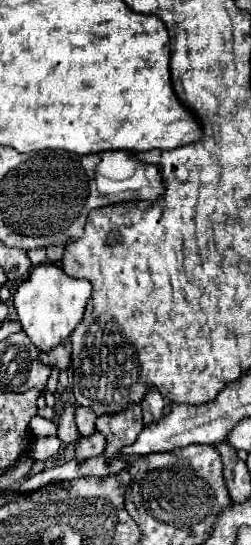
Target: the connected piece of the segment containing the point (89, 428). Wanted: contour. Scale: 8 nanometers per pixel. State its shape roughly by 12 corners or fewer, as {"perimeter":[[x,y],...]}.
{"perimeter":[[88,407],[76,409],[80,435],[92,435],[96,413]]}

